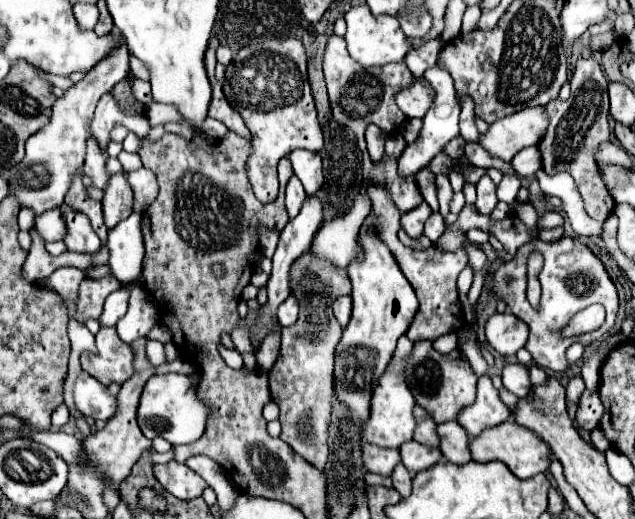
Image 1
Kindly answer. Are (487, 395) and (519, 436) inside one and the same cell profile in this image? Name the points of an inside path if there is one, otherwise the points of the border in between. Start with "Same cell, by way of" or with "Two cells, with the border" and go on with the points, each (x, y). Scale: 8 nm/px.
Two cells, with the border (471, 438), (479, 437), (486, 429), (496, 427), (496, 425), (501, 425), (502, 423), (505, 423), (506, 421), (512, 419)

